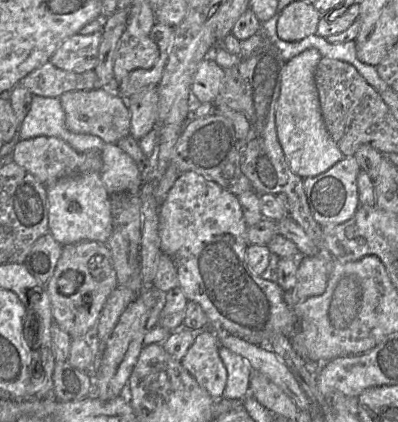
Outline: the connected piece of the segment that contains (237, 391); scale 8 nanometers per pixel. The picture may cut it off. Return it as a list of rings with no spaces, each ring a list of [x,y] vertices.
[[[220,346],[219,355],[227,370],[227,383],[222,398],[242,400],[249,396],[252,369],[240,355]]]

